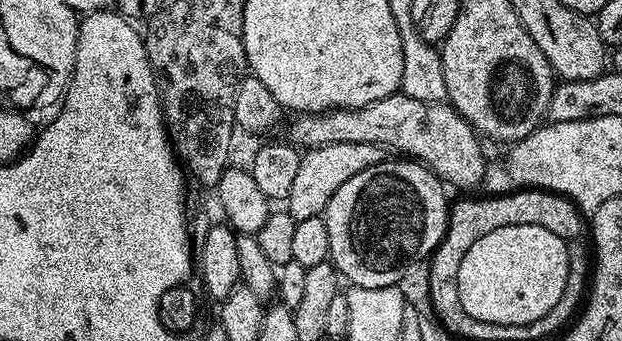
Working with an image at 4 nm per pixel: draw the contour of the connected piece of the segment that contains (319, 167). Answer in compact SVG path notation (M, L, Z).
M331 143L327 147L310 149L301 153L299 171L295 174L291 191L287 198L287 212L297 220L320 217L325 212L327 203L331 203L331 195L351 179L351 175L359 175L367 167L375 167L383 159L383 150L379 145L371 143Z

